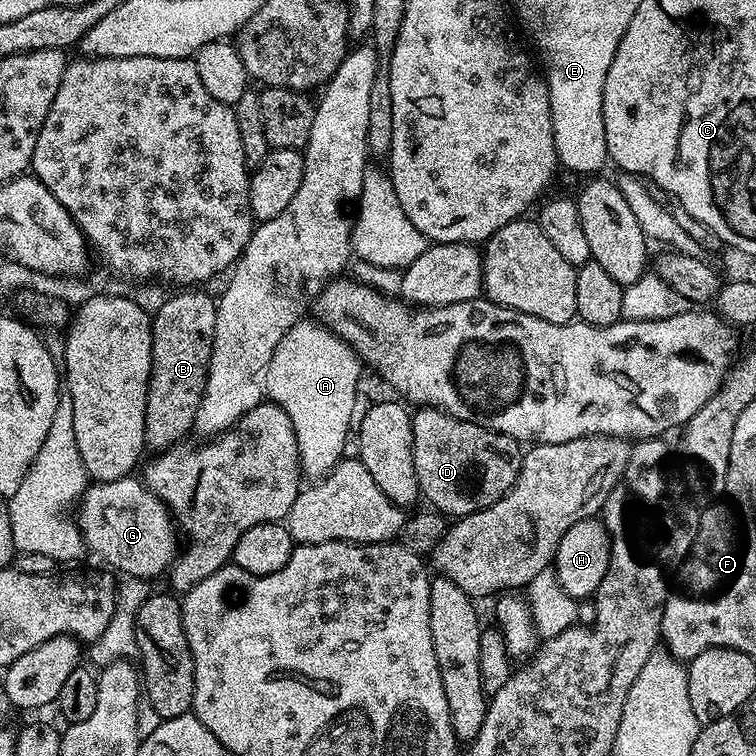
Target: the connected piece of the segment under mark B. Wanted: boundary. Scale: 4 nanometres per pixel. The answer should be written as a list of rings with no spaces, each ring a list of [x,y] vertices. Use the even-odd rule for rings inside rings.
[[[176,290],[169,300],[160,304],[160,309],[152,316],[152,373],[148,379],[146,394],[146,422],[144,423],[144,442],[153,453],[162,452],[179,444],[184,436],[196,427],[198,406],[206,390],[208,363],[214,346],[214,322],[216,321],[217,301],[212,300],[204,290]]]

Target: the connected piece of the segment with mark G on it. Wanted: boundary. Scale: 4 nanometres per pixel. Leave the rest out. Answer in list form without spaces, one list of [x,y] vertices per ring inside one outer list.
[[[135,475],[123,476],[114,482],[92,482],[84,489],[84,495],[78,501],[78,523],[84,536],[85,545],[92,548],[108,564],[128,578],[149,578],[165,571],[178,555],[178,528],[166,505],[148,489],[143,479]]]

